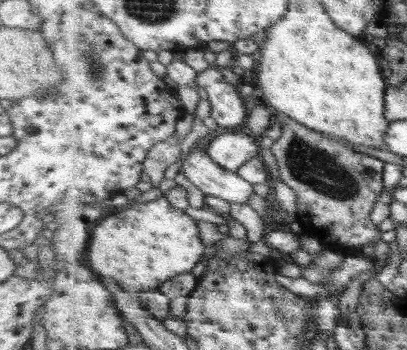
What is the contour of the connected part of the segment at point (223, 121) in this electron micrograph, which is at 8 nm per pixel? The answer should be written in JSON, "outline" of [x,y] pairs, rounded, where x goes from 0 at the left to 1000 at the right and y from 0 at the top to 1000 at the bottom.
{"outline":[[[536,194],[491,206],[484,240],[511,263],[526,303],[523,337],[545,371],[592,369],[607,354],[619,300],[590,269],[590,240],[565,240]]]}

